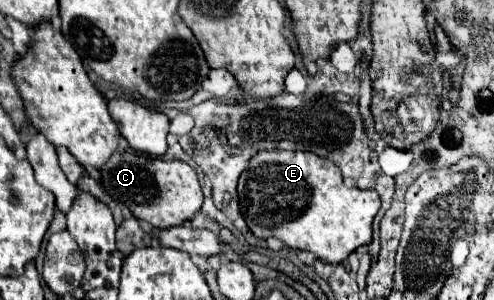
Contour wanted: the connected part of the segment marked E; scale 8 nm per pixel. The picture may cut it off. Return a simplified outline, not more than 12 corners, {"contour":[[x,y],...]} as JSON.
{"contour":[[308,151],[238,179],[258,239],[342,263],[372,241],[376,191]]}

